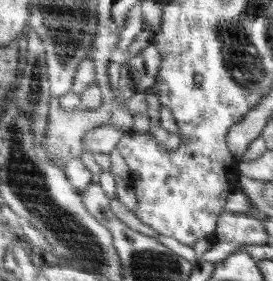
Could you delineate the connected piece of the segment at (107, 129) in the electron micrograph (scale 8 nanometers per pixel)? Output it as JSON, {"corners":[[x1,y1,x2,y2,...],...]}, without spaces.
{"corners":[[111,120,103,123,101,127,87,131,82,139,81,160,89,167,95,180,101,175,102,167,95,161,95,154,110,154,116,149,117,143,124,137,124,132,117,131,117,128,111,125]]}

